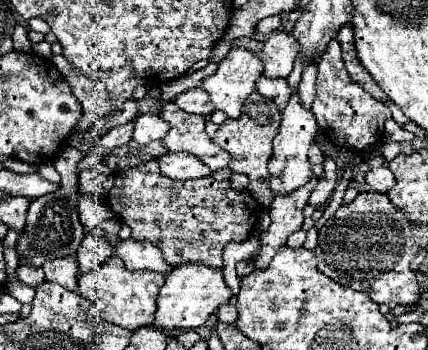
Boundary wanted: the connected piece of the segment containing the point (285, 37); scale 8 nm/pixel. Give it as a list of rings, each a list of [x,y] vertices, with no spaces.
[[[275,31],[265,41],[265,47],[261,51],[261,61],[265,65],[265,73],[271,79],[287,77],[293,71],[295,57],[299,55],[297,39],[285,31]]]

